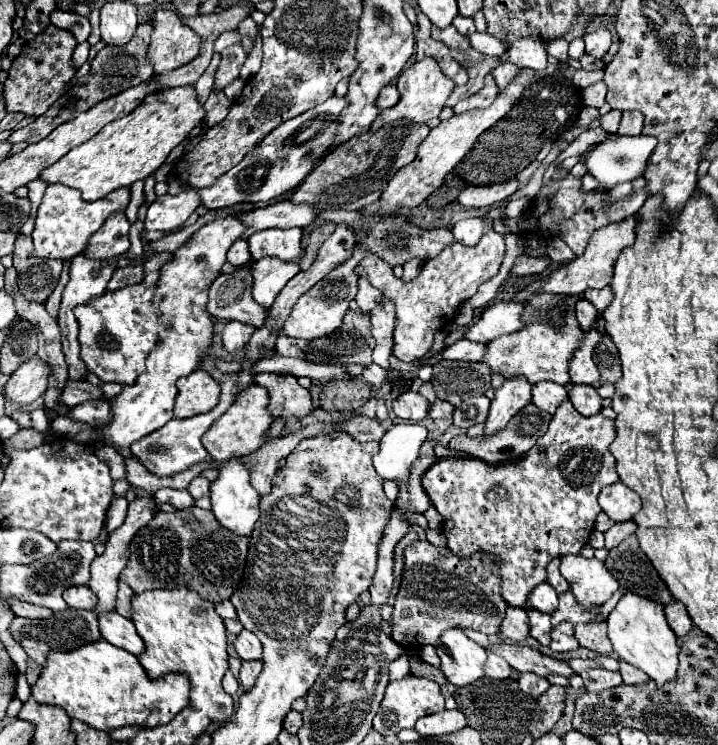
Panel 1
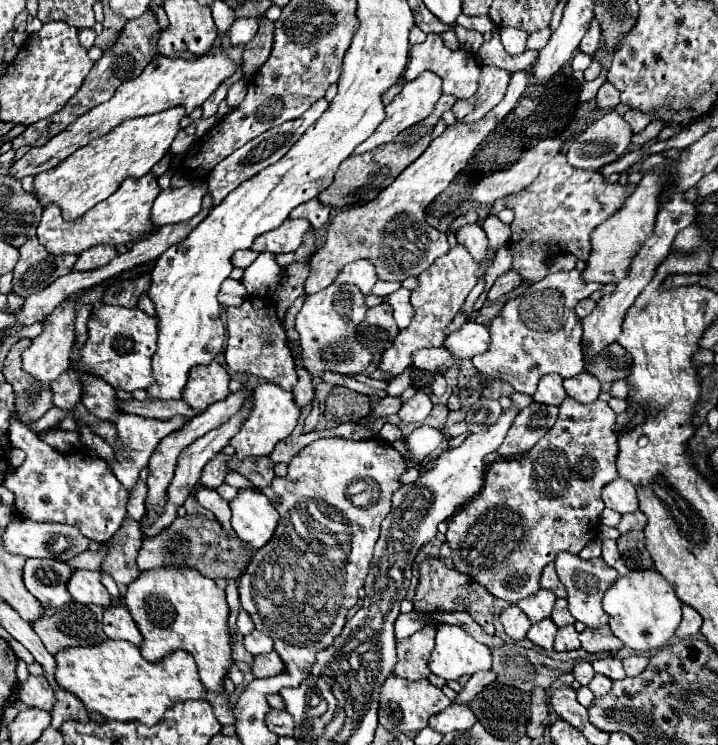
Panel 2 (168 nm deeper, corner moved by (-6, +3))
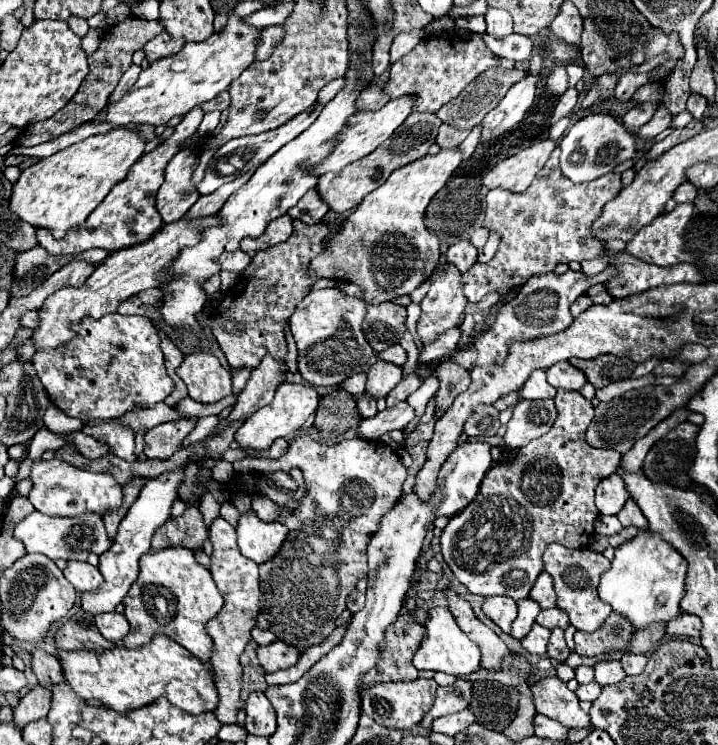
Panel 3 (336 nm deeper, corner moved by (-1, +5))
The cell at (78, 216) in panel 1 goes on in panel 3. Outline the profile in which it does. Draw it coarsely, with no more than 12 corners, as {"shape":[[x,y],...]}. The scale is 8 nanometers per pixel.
{"shape":[[195,107],[169,139],[129,169],[79,229],[51,255],[113,251],[143,243],[163,225],[155,195],[165,167],[197,131]]}

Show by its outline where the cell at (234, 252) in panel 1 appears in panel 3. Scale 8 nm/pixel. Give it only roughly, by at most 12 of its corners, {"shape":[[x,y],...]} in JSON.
{"shape":[[241,249],[217,259],[223,271],[241,273],[251,257]]}

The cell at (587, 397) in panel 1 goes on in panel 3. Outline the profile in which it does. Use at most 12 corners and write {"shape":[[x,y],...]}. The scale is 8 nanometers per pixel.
{"shape":[[569,361],[547,369],[555,389],[579,391],[587,381]]}

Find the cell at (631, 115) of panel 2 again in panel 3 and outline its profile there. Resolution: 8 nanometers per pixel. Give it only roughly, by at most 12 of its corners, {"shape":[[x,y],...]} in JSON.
{"shape":[[657,103],[635,105],[623,117],[623,127],[639,131],[657,111]]}

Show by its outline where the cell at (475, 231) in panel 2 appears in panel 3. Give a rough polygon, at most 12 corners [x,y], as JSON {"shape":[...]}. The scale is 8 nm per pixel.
{"shape":[[459,239],[447,249],[449,265],[465,273],[477,263],[477,249]]}

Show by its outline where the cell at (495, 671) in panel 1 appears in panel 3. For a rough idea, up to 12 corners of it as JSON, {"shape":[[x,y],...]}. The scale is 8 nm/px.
{"shape":[[457,679],[437,687],[435,703],[419,727],[431,729],[437,717],[467,709],[471,683]]}

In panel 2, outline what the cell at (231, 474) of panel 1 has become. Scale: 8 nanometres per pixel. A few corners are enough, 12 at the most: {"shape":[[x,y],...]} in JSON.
{"shape":[[254,487],[230,501],[232,529],[254,549],[266,545],[280,519]]}

